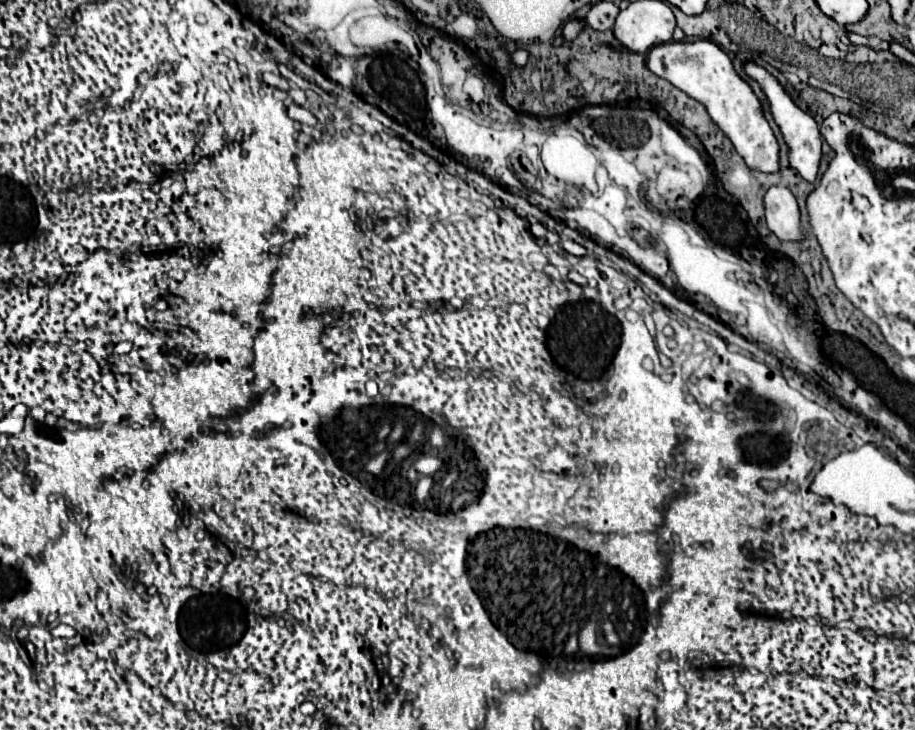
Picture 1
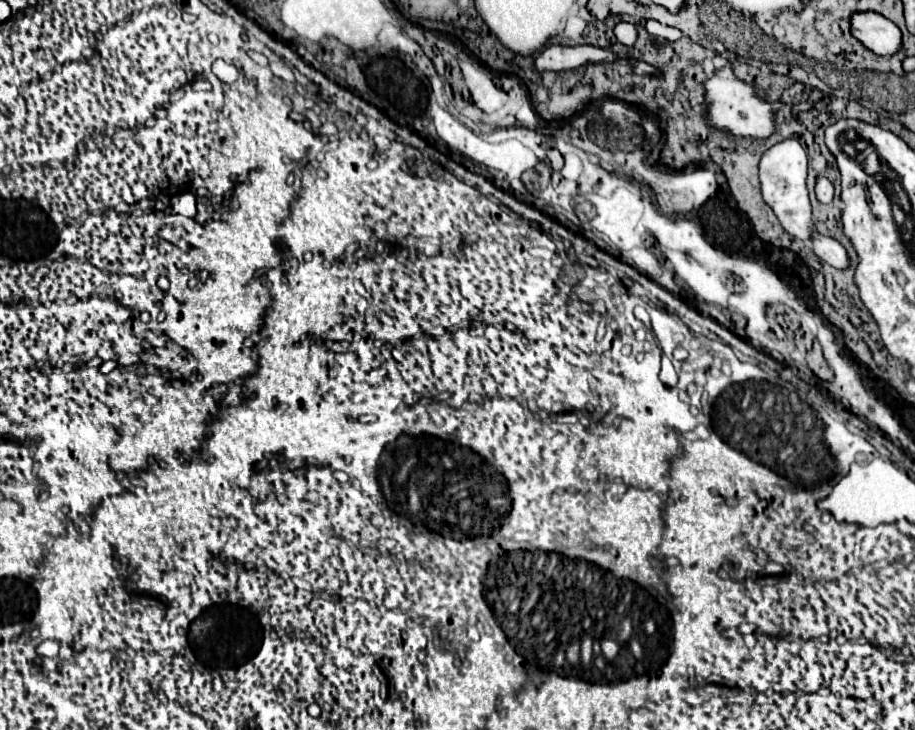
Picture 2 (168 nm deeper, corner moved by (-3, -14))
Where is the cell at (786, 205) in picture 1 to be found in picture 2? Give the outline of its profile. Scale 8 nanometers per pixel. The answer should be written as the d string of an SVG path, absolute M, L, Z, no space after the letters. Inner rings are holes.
M815 234L813 240L813 252L827 264L831 264L833 268L839 268L839 270L845 270L851 266L851 260L849 260L849 254L847 250L833 238L827 238L827 236L821 236L821 234Z

